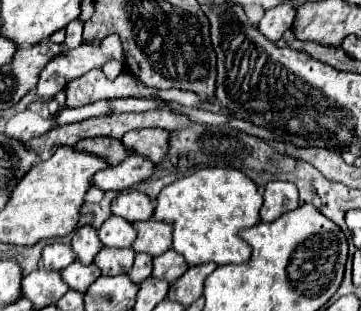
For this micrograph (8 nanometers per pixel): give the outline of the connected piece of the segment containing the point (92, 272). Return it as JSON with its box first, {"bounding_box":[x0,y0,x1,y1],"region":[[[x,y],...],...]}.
{"bounding_box":[60,260,100,292],"region":[[[74,260],[70,266],[66,266],[62,272],[60,272],[62,280],[72,288],[72,290],[78,290],[78,292],[86,292],[88,286],[100,276],[100,268],[96,264],[90,264],[90,266],[84,266],[80,264],[78,260]]]}

